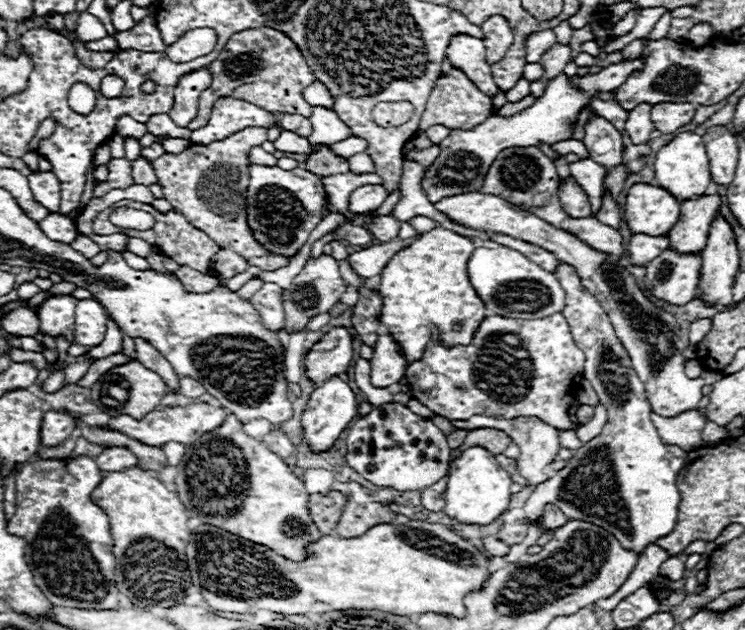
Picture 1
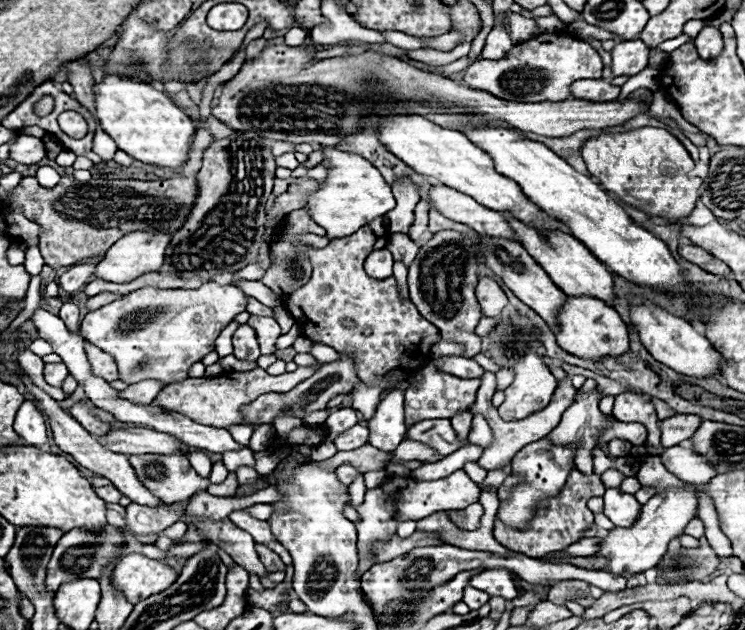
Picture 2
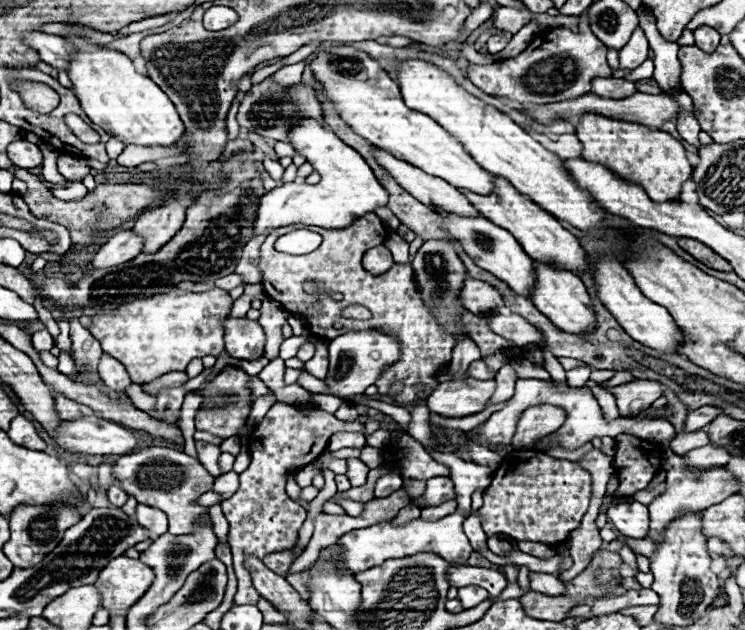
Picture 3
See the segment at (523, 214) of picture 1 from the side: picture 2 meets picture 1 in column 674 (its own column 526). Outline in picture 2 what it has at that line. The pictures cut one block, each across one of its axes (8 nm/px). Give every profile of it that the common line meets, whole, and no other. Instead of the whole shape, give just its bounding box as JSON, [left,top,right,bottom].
[488,316,556,420]

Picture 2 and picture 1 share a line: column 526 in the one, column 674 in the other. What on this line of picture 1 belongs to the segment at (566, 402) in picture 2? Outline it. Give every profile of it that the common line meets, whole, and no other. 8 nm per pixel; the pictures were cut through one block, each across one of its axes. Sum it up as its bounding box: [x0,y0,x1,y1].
[650,410,708,452]

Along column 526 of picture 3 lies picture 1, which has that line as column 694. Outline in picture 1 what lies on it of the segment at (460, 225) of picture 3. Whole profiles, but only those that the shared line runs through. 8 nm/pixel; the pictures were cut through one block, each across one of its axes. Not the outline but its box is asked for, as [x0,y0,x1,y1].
[644,250,700,306]

